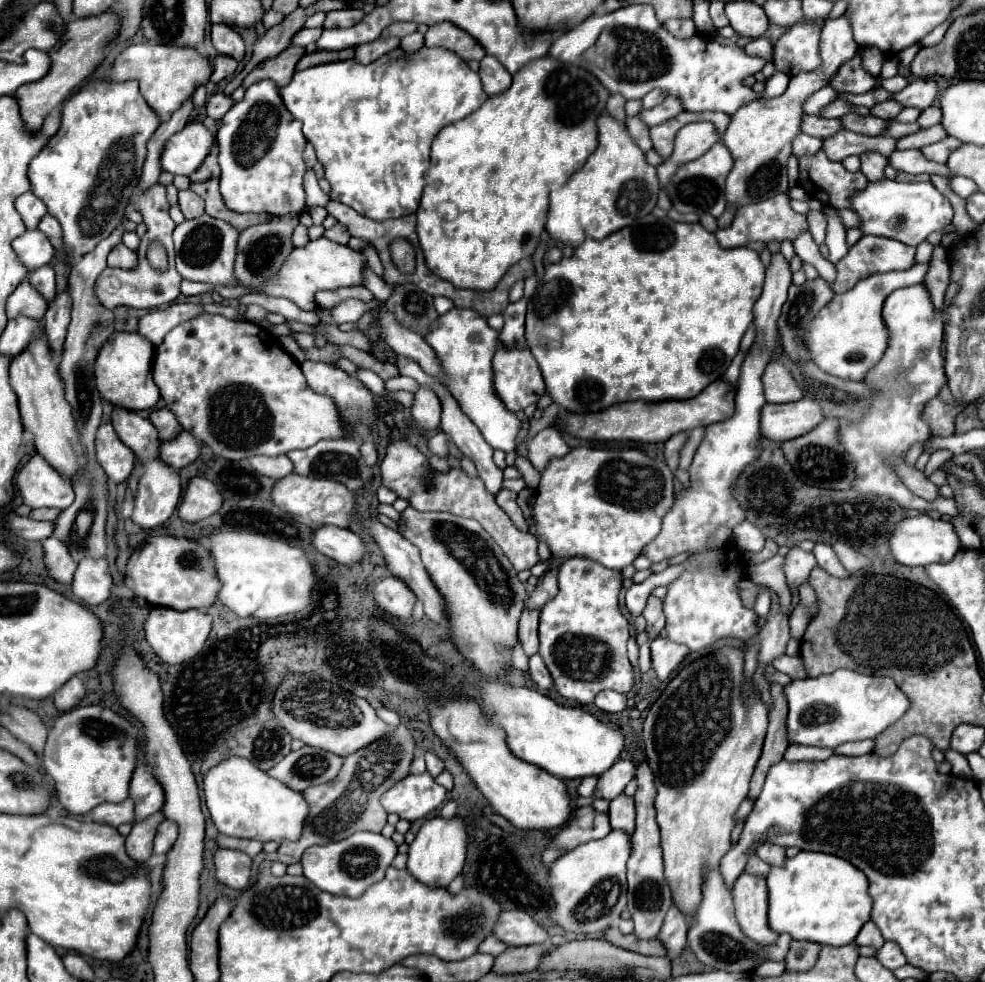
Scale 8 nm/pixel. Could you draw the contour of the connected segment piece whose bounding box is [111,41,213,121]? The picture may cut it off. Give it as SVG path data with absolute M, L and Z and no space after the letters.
M143 41L137 45L129 45L113 65L111 77L115 81L127 81L137 79L141 95L151 105L151 109L161 117L161 121L167 121L183 101L187 101L193 91L199 85L205 85L213 73L213 65L207 55L199 53L191 47L179 47L179 45L159 45L155 41Z

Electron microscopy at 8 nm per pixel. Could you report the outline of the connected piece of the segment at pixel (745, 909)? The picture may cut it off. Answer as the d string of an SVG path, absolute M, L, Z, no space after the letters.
M741 873L733 885L735 915L741 931L759 947L773 945L777 933L767 925L767 883L763 877Z

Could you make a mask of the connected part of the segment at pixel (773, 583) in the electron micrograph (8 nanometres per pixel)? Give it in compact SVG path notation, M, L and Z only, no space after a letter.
M776 555L763 563L749 567L749 573L754 583L774 590L779 596L781 608L788 611L792 607L792 599L785 583L783 564L784 558Z

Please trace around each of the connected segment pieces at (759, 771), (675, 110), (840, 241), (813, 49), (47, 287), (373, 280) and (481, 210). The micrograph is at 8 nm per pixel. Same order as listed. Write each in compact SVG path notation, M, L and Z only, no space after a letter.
M773 683L771 695L775 699L775 705L769 711L769 729L767 729L763 753L761 753L761 759L757 761L755 773L751 777L751 789L749 789L751 801L755 801L759 797L763 781L765 781L771 765L779 763L783 759L785 749L789 747L789 741L787 741L787 699L783 693L783 685Z
M667 97L663 103L655 105L653 109L643 109L639 111L639 117L641 121L647 125L647 127L653 127L653 125L659 125L667 119L673 119L675 115L679 115L683 109L681 109L681 103L679 99L675 97Z
M825 207L823 209L823 215L827 217L827 237L825 237L825 245L829 247L829 261L831 263L837 263L849 251L849 245L845 241L847 229L839 221L837 211L833 207Z
M793 25L789 27L775 43L775 67L777 71L783 71L787 75L795 75L801 71L813 71L821 65L819 59L819 29L815 29L815 25Z
M43 265L39 269L33 269L27 277L27 281L31 281L31 285L43 295L47 297L47 301L51 301L55 297L55 271L49 265Z
M367 269L367 277L365 277L365 287L381 301L387 301L391 297L391 285L387 285L381 277L377 277L371 269Z
M545 55L545 57L539 57L535 61L529 61L523 69L519 69L519 73L513 75L513 85L507 91L491 95L475 113L467 115L461 121L455 121L455 123L443 127L437 133L437 137L433 141L433 147L431 147L431 165L429 165L429 171L427 171L427 185L423 189L421 203L419 203L419 209L417 209L417 235L419 235L419 245L423 249L427 267L431 267L435 275L443 277L445 281L453 283L455 287L489 291L497 285L497 281L507 273L507 269L511 265L515 265L517 261L529 257L537 249L539 235L545 229L545 217L547 217L551 187L553 185L555 187L565 185L565 181L597 149L597 119L601 117L601 113L605 113L607 99L609 99L607 89L603 89L601 81L593 73L587 73L587 69L583 69L579 65L567 65L563 61L555 61L553 57Z

